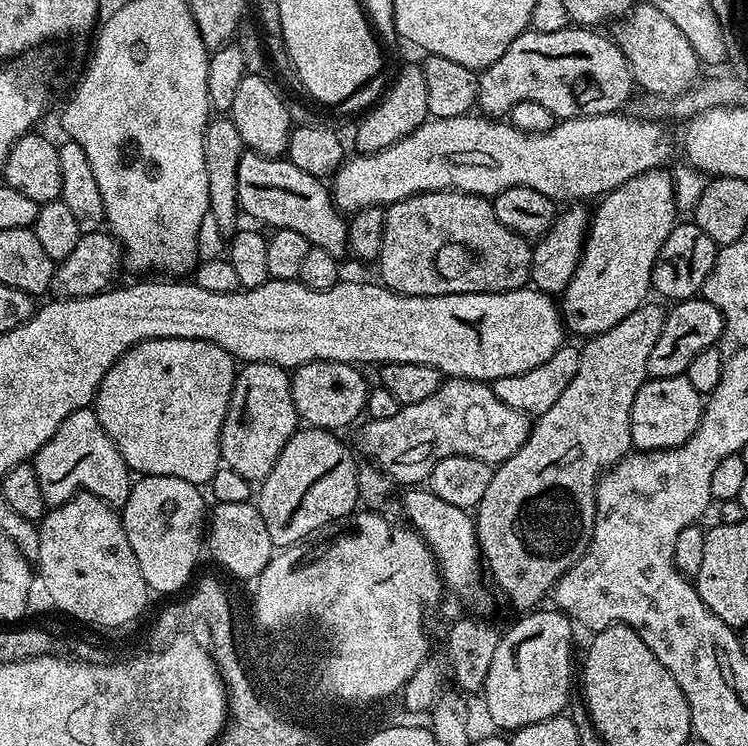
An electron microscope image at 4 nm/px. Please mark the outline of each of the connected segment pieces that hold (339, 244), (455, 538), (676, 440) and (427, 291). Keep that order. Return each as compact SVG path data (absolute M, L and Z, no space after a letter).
M245 151L238 162L238 202L248 216L269 224L269 229L285 228L302 234L313 248L326 250L326 254L340 258L348 246L348 225L336 207L331 191L306 170L298 170L287 158L259 156Z
M412 486L405 492L408 493L402 496L402 502L404 498L404 512L409 520L407 523L428 543L432 557L436 560L436 567L440 569L440 579L443 580L445 589L449 593L457 592L468 604L482 599L482 557L476 537L475 519L465 509L438 498L438 494L428 491L427 487Z
M687 375L645 380L634 398L630 414L632 447L641 452L661 452L682 446L700 421L702 394L690 386Z
M418 192L415 196L407 196L405 200L399 200L397 204L387 205L384 213L384 233L382 234L382 250L378 267L380 267L379 279L384 287L400 292L404 296L445 296L446 294L462 294L463 292L509 292L515 288L525 287L529 283L532 274L532 250L533 245L525 237L514 234L494 214L491 203L485 197L472 196L468 192Z

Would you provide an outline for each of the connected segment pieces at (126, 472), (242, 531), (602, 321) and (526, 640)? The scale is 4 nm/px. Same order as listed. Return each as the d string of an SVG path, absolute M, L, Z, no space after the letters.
M91 407L80 408L67 416L56 433L36 451L31 466L38 474L42 498L46 498L49 506L65 504L78 492L89 492L102 498L107 504L122 506L134 483L128 463L122 458L122 454L118 454L106 430L102 430Z
M222 502L217 503L210 512L206 524L206 548L212 551L212 556L232 576L240 580L255 581L257 576L266 570L272 561L274 546L270 542L270 534L266 530L266 522L262 522L262 514L255 503Z
M663 167L639 172L622 186L607 193L590 216L588 235L584 238L584 253L574 270L574 278L564 287L558 307L562 313L565 329L579 338L591 338L618 326L626 314L634 314L653 291L652 271L654 262L662 250L662 242L672 233L678 223L678 188L672 185L672 176Z
M532 610L524 616L512 629L501 635L498 646L494 650L494 658L490 658L490 670L486 674L486 682L482 689L484 708L488 716L500 728L515 730L522 726L530 726L534 722L542 722L546 718L554 718L565 711L568 704L568 690L572 684L572 628L573 621L563 612L540 612Z

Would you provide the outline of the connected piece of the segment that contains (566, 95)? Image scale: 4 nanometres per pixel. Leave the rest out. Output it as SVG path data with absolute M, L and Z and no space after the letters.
M569 26L562 30L554 30L554 34L542 34L541 32L527 31L498 58L489 68L479 73L480 99L478 108L483 115L489 118L504 118L511 113L518 102L533 100L538 106L546 106L553 118L560 120L572 120L575 116L607 116L621 111L620 108L632 96L634 83L631 74L631 66L627 58L613 39L599 36L599 31L591 27Z

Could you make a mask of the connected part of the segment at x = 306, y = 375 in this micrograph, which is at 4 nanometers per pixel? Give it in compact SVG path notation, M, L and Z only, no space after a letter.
M315 360L295 369L291 378L297 417L305 425L329 430L341 430L347 424L354 423L364 412L370 387L369 381L364 381L360 372L363 371L359 367L329 360Z

